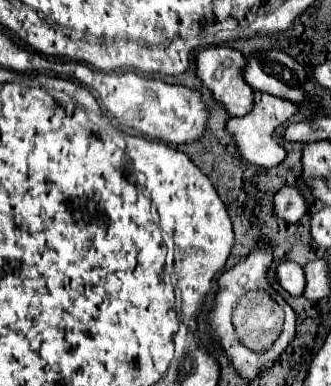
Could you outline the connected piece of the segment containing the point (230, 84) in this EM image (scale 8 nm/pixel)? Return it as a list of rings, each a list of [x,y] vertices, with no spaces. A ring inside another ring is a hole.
[[[204,48],[196,54],[196,76],[204,88],[208,88],[216,102],[230,116],[244,116],[252,108],[252,88],[244,84],[240,76],[240,68],[244,66],[244,56],[232,48]]]

